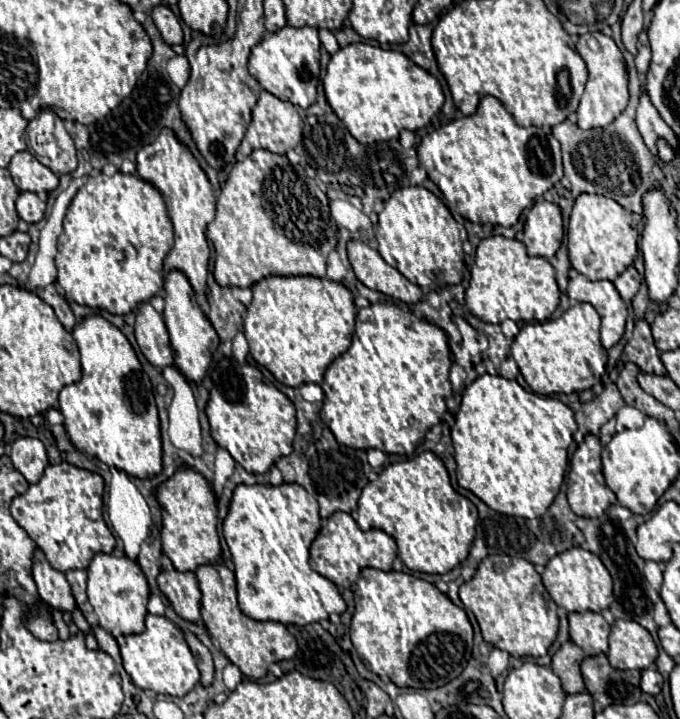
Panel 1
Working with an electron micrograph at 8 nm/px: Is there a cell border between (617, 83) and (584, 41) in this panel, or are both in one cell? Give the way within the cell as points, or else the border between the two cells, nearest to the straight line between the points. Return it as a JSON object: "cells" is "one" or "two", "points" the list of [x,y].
{"cells":"one","points":[[585,49]]}

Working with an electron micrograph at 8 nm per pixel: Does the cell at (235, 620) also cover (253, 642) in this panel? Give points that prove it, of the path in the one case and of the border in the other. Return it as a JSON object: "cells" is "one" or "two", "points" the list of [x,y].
{"cells":"one","points":[[246,631]]}

